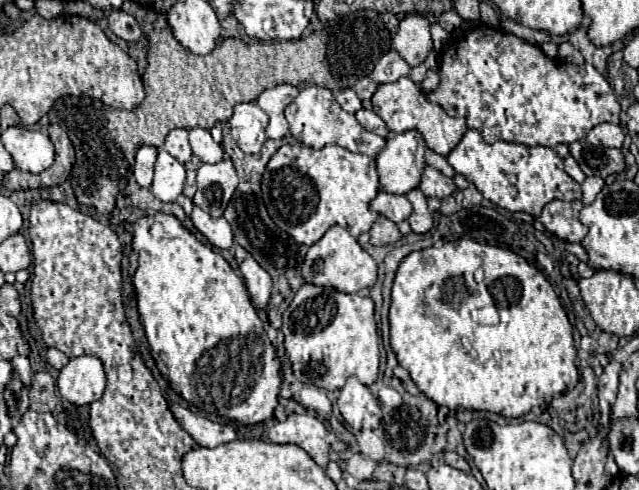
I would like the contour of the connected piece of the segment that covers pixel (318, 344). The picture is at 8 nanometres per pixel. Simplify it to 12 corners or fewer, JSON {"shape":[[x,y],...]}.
{"shape":[[303,285],[283,313],[297,381],[379,369],[369,297]]}

